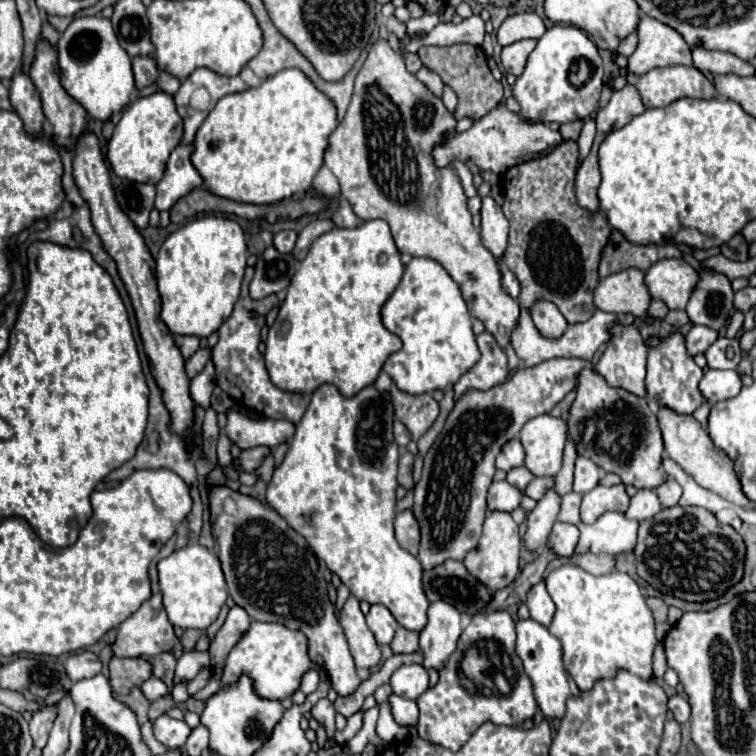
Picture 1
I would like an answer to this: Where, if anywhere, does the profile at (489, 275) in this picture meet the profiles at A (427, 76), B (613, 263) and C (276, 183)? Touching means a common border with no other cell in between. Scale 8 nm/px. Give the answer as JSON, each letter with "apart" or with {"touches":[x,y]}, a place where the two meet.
{"A":{"touches":[426,86]},"B":"apart","C":{"touches":[328,142]}}

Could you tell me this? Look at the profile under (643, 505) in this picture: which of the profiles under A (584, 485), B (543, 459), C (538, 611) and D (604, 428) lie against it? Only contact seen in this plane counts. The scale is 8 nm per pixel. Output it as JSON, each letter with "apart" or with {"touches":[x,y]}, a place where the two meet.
{"A":"apart","B":"apart","C":"apart","D":{"touches":[646,488]}}

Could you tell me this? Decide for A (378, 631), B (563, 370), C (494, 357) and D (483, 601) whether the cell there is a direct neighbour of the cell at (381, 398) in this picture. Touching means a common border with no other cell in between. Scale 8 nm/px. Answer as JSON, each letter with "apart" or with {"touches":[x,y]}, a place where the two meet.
{"A":{"touches":[388,611]},"B":{"touches":[420,563]},"C":"apart","D":{"touches":[423,588]}}

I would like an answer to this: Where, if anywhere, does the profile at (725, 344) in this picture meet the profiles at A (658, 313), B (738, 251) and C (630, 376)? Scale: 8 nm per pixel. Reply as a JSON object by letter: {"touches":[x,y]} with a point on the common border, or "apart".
{"A":"apart","B":"apart","C":"apart"}

